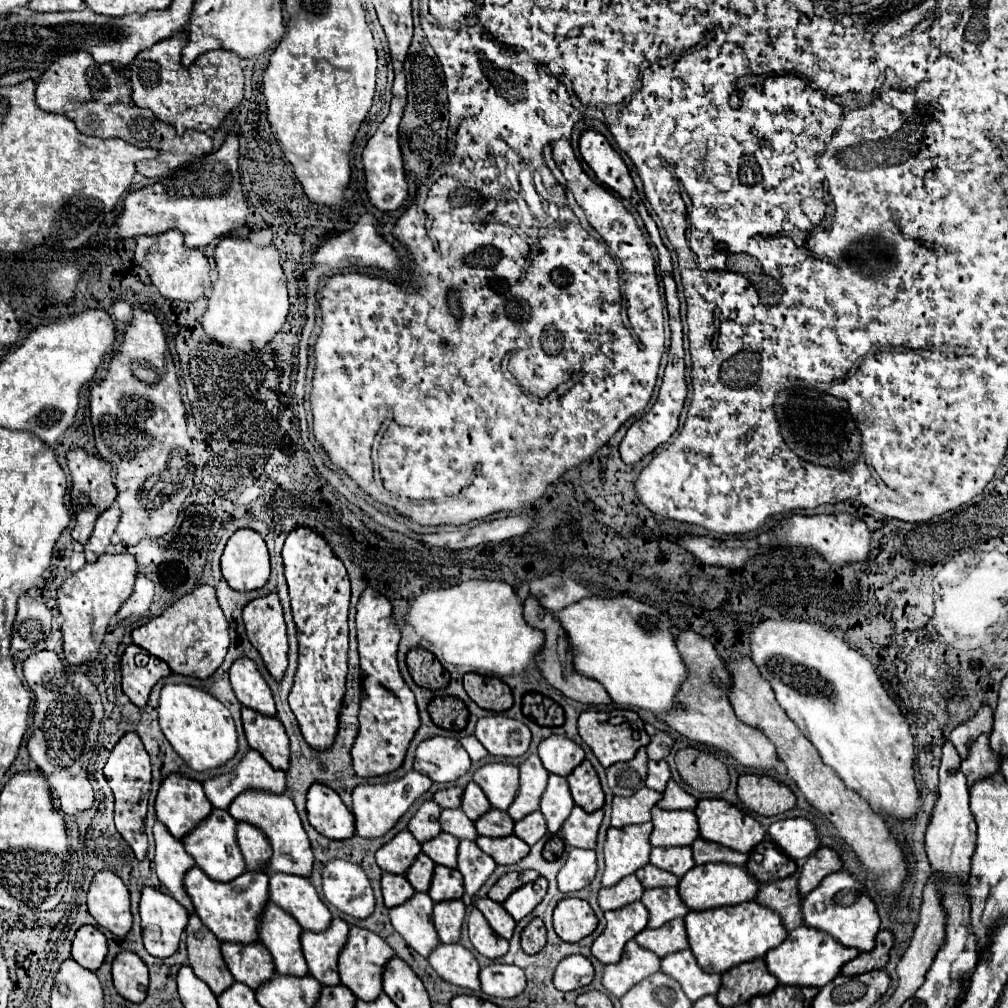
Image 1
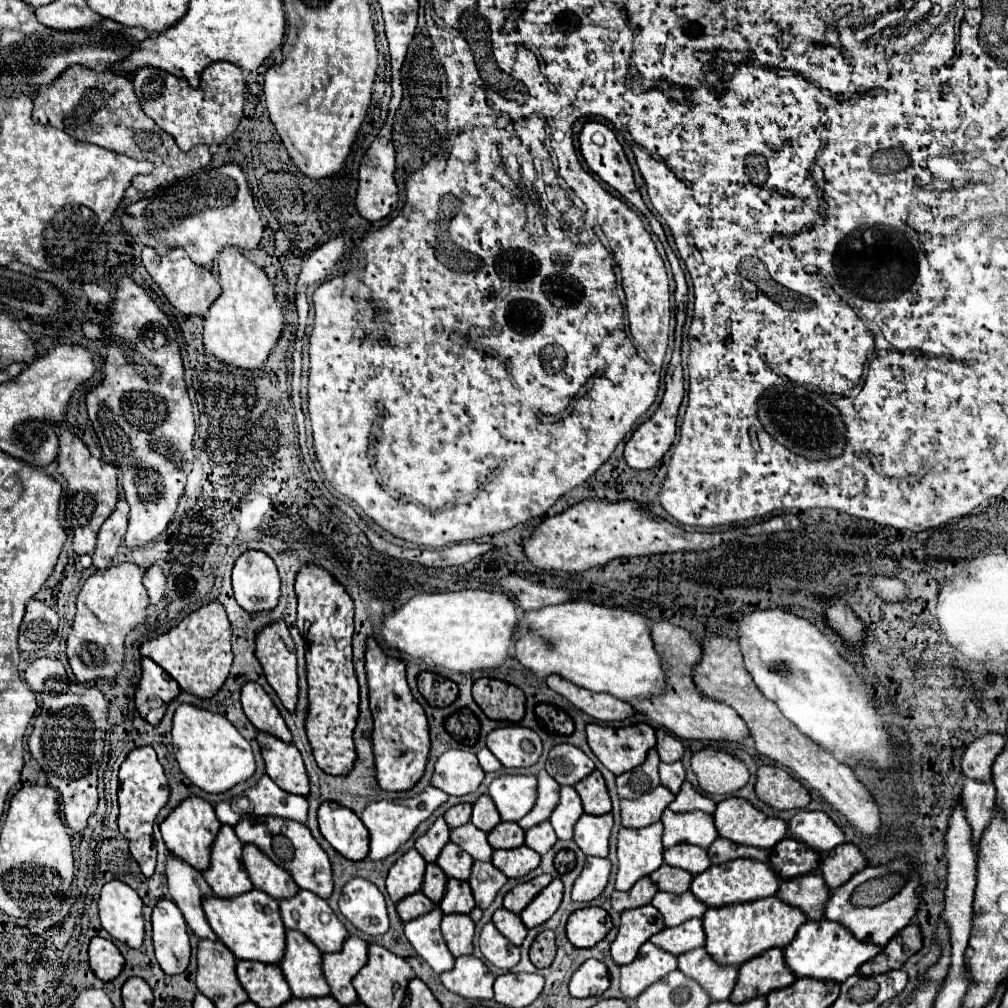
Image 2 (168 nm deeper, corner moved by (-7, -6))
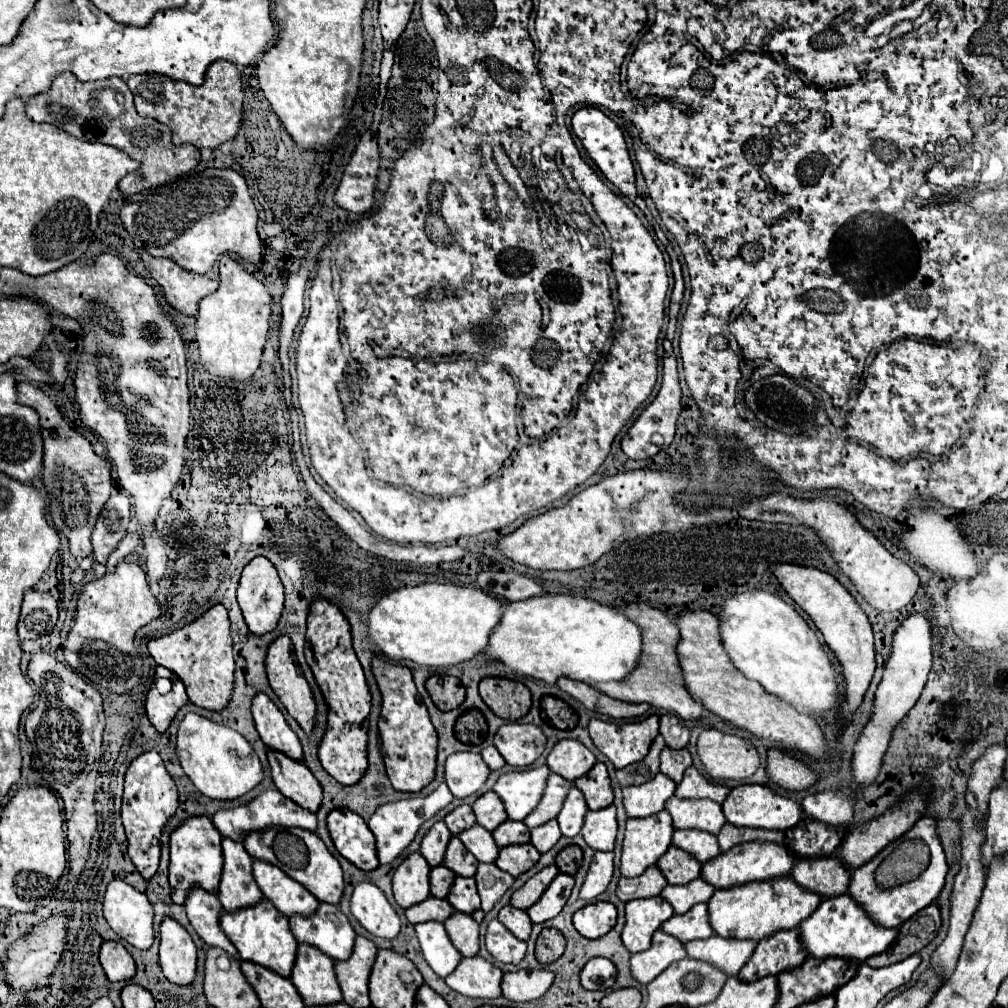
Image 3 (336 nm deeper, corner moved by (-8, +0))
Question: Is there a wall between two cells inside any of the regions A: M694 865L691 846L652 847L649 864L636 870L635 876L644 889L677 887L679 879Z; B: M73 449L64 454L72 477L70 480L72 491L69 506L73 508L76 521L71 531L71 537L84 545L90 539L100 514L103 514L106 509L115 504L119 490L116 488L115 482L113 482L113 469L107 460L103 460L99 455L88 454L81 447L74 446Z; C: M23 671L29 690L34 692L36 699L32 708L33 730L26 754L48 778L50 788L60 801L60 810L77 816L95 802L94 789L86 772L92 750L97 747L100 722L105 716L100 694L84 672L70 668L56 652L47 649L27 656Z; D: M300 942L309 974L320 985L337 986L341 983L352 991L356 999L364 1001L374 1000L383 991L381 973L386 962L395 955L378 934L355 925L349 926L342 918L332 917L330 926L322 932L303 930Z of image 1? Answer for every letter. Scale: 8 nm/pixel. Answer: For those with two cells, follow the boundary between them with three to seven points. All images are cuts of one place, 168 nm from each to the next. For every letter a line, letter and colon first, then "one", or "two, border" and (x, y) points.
A: two, border (649, 864), (651, 863), (656, 867), (669, 871), (678, 879)
B: one
C: one
D: two, border (349, 926), (345, 942), (337, 957), (336, 966), (341, 982)

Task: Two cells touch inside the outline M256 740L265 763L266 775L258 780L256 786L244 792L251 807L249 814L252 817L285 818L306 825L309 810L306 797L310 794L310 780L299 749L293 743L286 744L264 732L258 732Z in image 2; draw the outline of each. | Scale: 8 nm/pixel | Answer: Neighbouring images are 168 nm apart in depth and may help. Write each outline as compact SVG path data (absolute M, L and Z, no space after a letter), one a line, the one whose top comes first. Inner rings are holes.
M258 732L256 740L265 763L266 776L281 790L299 797L308 797L310 780L299 749L293 743L286 744L264 732Z
M262 776L256 786L244 792L252 817L279 817L307 824L309 804L306 797L281 790L269 776Z

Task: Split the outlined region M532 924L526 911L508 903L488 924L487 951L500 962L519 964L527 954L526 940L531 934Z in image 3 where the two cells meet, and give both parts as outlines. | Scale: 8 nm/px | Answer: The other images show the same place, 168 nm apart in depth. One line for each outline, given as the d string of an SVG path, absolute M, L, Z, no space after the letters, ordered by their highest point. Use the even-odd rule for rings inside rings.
M508 903L507 906L499 910L496 918L519 940L526 941L529 939L533 923L526 911L515 908Z
M497 918L489 922L487 929L486 948L494 959L512 965L519 964L524 959L527 954L526 941L512 935Z

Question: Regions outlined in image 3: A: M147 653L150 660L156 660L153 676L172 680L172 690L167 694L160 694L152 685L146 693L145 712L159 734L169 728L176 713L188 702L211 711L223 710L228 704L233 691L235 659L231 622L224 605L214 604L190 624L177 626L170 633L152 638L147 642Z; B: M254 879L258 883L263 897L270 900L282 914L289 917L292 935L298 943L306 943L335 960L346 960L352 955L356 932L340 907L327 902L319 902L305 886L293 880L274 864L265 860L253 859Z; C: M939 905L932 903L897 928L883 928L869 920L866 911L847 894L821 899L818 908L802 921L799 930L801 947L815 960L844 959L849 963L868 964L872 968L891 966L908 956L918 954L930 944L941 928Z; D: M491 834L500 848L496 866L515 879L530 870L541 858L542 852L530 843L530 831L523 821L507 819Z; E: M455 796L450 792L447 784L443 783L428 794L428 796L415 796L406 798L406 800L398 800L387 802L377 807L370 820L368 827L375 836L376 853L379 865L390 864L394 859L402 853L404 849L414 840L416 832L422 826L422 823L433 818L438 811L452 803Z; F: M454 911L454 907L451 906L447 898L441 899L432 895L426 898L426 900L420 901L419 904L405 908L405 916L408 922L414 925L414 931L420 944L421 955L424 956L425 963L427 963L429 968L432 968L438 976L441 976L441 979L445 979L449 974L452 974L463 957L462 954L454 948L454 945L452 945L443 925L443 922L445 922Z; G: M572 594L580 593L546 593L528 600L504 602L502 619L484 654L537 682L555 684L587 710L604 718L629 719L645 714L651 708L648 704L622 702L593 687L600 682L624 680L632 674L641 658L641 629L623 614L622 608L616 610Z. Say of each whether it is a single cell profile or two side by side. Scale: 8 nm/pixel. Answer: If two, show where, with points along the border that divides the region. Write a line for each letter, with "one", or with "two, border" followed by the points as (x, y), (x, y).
A: two, border (154, 666), (159, 664), (169, 669), (183, 684), (189, 701)
B: two, border (319, 902), (311, 914), (292, 914), (289, 917)
C: two, border (897, 929), (893, 940), (881, 952), (871, 955), (865, 962)
D: two, border (529, 843), (503, 845), (500, 848)
E: one
F: two, border (442, 923), (435, 919), (430, 919), (414, 925)
G: two, border (555, 683), (561, 676), (564, 676), (592, 685)

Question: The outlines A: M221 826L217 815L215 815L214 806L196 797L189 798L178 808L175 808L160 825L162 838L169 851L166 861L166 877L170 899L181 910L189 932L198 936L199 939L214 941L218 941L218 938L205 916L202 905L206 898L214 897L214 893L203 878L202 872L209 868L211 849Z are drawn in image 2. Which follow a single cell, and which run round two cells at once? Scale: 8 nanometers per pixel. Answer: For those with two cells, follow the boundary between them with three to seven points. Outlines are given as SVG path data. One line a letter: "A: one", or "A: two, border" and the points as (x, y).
A: two, border (169, 853), (185, 862), (201, 873)

